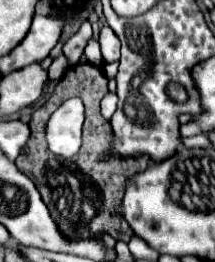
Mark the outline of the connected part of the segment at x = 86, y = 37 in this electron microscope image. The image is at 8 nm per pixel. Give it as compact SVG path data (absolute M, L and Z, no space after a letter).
M83 22L81 24L81 30L71 36L65 46L63 46L63 54L67 56L69 62L79 62L81 56L83 56L83 50L87 46L87 42L93 38L93 30L91 30L91 24L89 22Z

